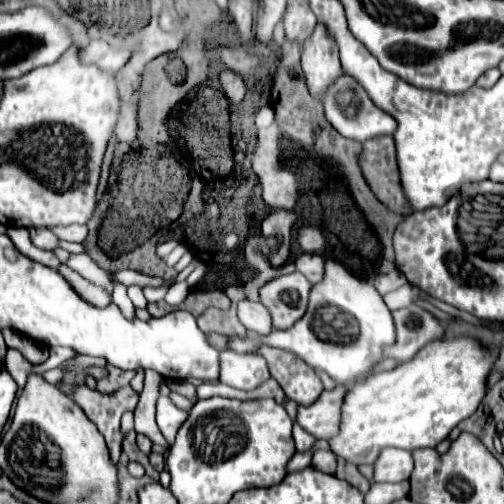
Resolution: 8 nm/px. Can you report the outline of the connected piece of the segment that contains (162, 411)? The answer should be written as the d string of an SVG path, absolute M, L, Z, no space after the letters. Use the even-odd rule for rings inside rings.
M167 397L157 399L157 425L169 445L171 441L175 441L175 433L185 419L187 419L187 411L179 409L171 399Z

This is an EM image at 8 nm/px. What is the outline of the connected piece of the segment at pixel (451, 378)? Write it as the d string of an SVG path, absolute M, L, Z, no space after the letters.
M443 339L431 343L429 347L423 347L423 351L417 353L415 359L405 361L391 371L379 371L365 381L357 381L355 385L351 385L343 399L339 433L329 439L331 451L353 465L373 465L385 447L399 447L405 451L437 447L451 433L451 429L457 427L459 421L471 417L479 407L495 357L497 351L483 349L475 339Z

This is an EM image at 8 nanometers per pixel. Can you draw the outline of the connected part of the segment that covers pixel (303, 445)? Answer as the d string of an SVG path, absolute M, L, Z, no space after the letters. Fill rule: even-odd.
M293 425L293 439L295 439L295 445L297 445L299 453L309 451L315 445L315 441L317 441L313 435L309 435L307 431L299 429L299 425Z

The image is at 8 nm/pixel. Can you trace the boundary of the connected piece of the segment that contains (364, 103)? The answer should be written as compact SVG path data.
M343 75L343 79L335 81L335 85L327 91L327 97L323 97L323 107L325 107L325 117L327 121L347 139L365 143L373 137L381 137L381 135L393 135L397 129L397 121L385 113L379 111L371 99L367 97L367 93L363 91L363 87L357 81L351 81L351 77Z

